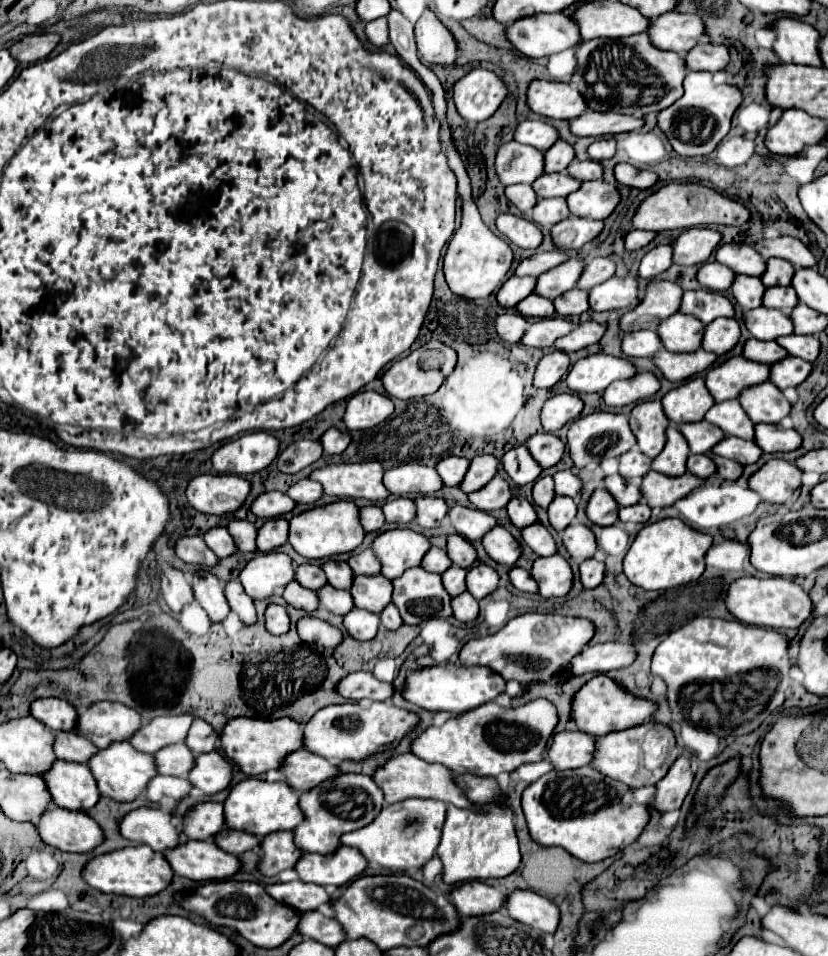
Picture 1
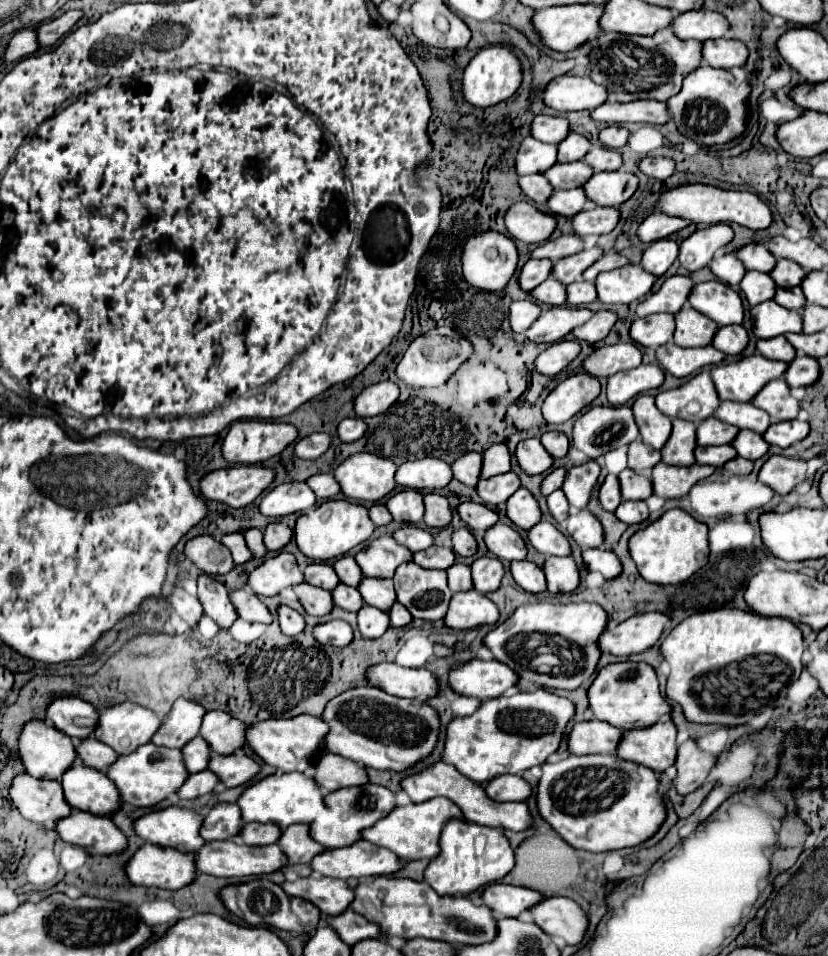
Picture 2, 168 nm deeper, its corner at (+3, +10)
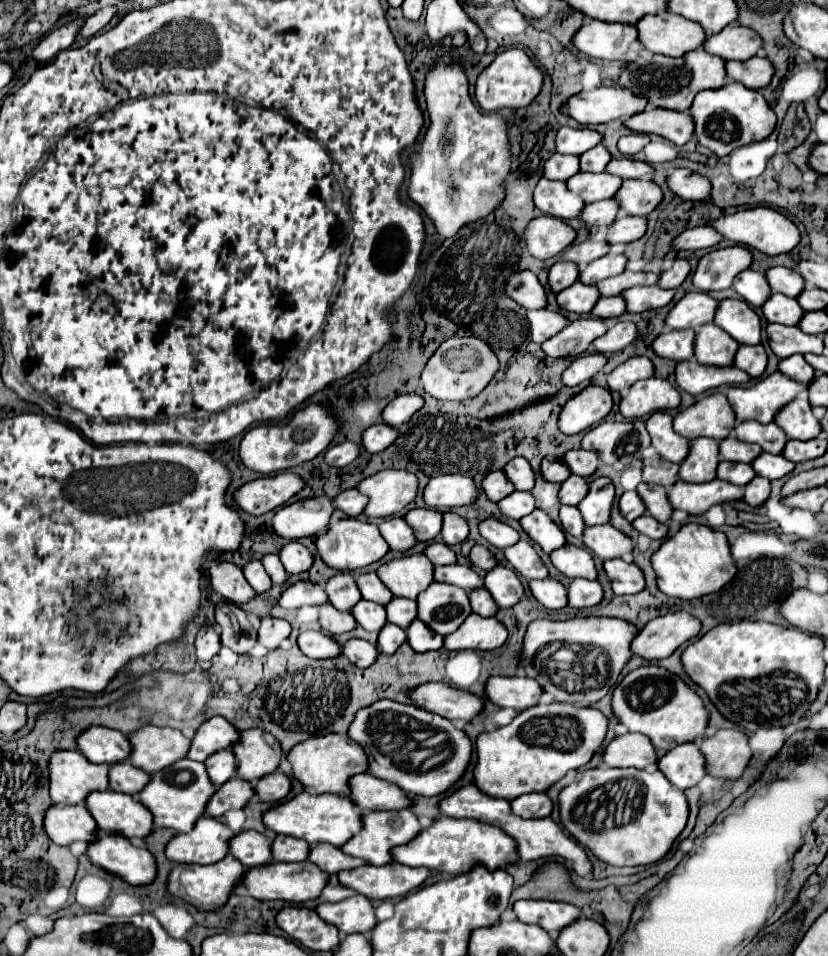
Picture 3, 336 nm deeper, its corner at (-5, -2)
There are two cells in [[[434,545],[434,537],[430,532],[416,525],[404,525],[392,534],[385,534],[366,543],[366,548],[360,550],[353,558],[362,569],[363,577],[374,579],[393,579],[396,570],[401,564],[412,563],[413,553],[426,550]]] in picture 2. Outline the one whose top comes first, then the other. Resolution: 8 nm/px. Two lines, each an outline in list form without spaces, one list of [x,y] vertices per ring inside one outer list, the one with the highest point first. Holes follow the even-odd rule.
[[[404,525],[390,534],[397,544],[403,544],[412,553],[426,550],[434,545],[434,537],[430,532],[416,525]]]
[[[385,534],[375,540],[371,539],[366,543],[366,548],[360,550],[353,558],[362,569],[363,577],[374,579],[393,579],[396,570],[401,564],[412,563],[413,553],[403,544],[397,544],[391,535]]]

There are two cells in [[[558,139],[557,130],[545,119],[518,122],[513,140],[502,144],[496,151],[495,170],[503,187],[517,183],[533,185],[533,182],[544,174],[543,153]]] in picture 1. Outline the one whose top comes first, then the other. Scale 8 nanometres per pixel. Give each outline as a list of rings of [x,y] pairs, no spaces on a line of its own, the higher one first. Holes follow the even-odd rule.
[[[527,119],[518,122],[513,139],[545,153],[559,139],[557,130],[547,120]]]
[[[512,140],[496,151],[495,170],[503,187],[530,184],[544,174],[544,156],[533,146]]]

